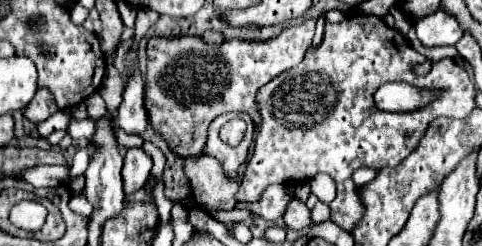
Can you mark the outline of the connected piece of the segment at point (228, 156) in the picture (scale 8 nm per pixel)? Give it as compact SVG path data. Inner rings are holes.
M220 115L216 117L212 123L210 123L210 129L208 129L208 139L206 139L206 149L204 149L204 155L210 155L214 159L220 161L222 165L222 171L226 177L232 177L242 163L246 163L246 157L248 157L248 151L250 151L250 145L254 141L254 123L248 115ZM232 117L240 117L248 123L248 129L246 129L246 135L244 139L240 141L240 145L232 147L232 145L226 145L222 143L222 139L218 137L218 129L222 127L222 123L230 121Z

